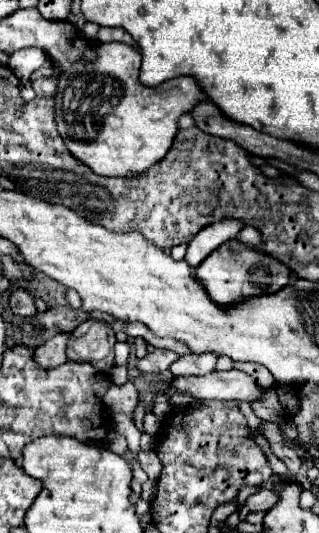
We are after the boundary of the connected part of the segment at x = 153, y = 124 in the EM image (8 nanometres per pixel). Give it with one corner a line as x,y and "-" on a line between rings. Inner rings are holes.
110,42
110,44
100,44
100,46
98,46
98,58
96,58
94,62
74,64
68,72
60,74
58,96
54,98
54,100
56,100
58,132
60,132
60,136
64,138
66,148
68,148
76,158
80,158
82,162
86,162
96,174
102,174
102,176
130,176
130,174
142,174
144,170
148,170
152,164
156,164
158,160
162,160
162,158
166,156
166,152
172,148
172,142
174,142
176,132
178,132
178,118
180,118
182,114
186,114
186,112
192,112
192,106
196,106
196,102
206,100
206,94
204,94
204,90
200,88
200,84
196,82
194,76
178,76
178,78
172,78
172,80
168,80
168,82
162,82
162,84
158,84
158,86
154,86
154,88
140,84
140,80
138,80
140,64
142,64
142,54
140,54
140,50
136,50
134,46
128,46
128,44

